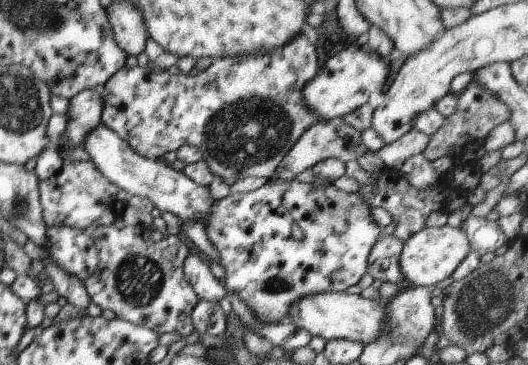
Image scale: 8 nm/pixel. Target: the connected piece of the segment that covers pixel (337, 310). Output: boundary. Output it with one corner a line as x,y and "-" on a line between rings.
326,292
299,299
290,306
289,321
305,330
311,337
325,340
345,339
365,346
376,339
382,331
385,303
370,301
363,295
347,295
344,292

